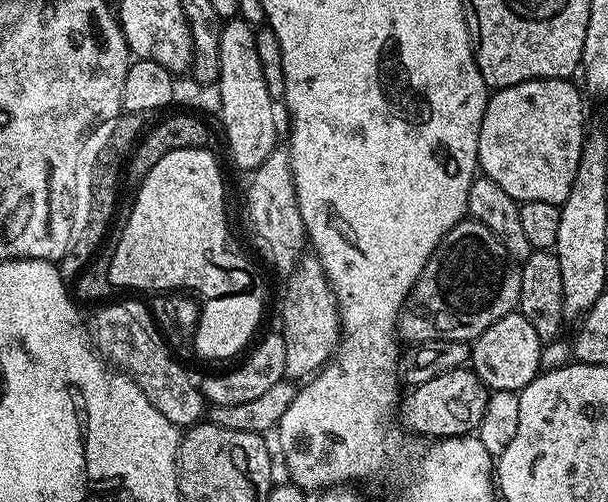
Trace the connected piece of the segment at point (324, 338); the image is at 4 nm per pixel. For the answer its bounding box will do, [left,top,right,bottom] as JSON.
[283,253,339,380]

